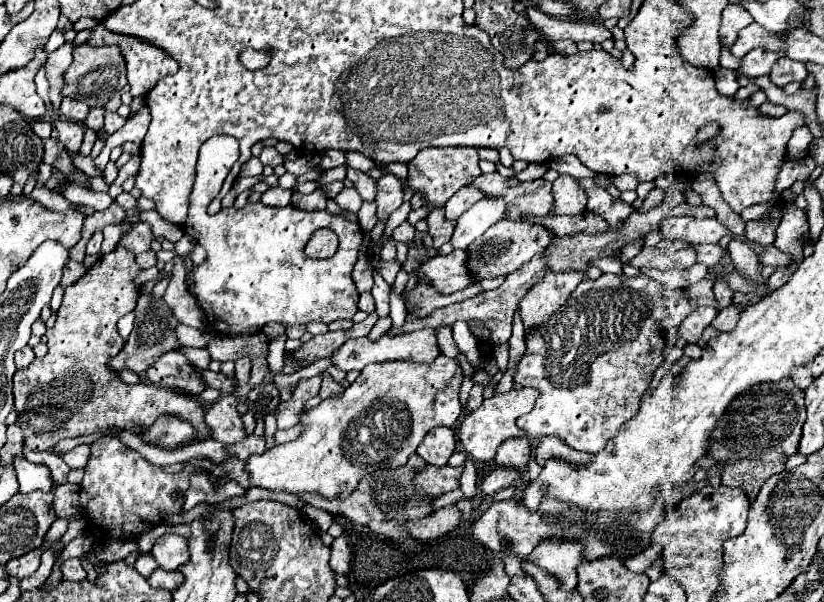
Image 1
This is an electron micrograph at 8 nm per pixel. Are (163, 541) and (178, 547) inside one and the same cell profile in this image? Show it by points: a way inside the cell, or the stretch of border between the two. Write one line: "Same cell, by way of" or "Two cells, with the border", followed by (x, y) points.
Same cell, by way of (171, 545)

